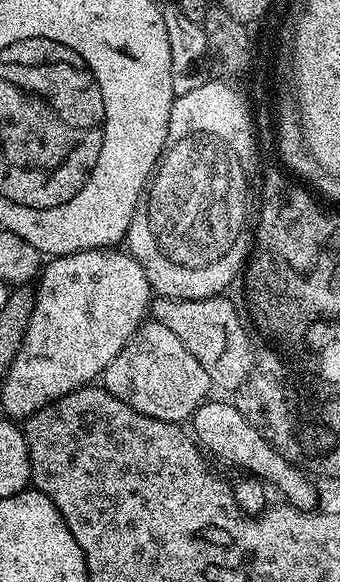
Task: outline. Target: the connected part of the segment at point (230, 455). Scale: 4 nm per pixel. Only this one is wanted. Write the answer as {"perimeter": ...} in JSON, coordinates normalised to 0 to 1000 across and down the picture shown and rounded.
{"perimeter":[[[603,687],[559,715],[556,730],[574,756],[624,787],[647,785],[650,790],[718,806],[712,809],[718,814],[771,823],[800,842],[824,840],[832,845],[829,859],[868,875],[915,878],[929,873],[926,835],[915,830],[906,814],[891,806],[888,809],[868,806],[879,802],[841,792],[815,775],[803,775],[803,768],[776,754],[768,741],[756,741],[756,734],[732,729],[721,713],[709,713],[703,701],[676,687]]]}

